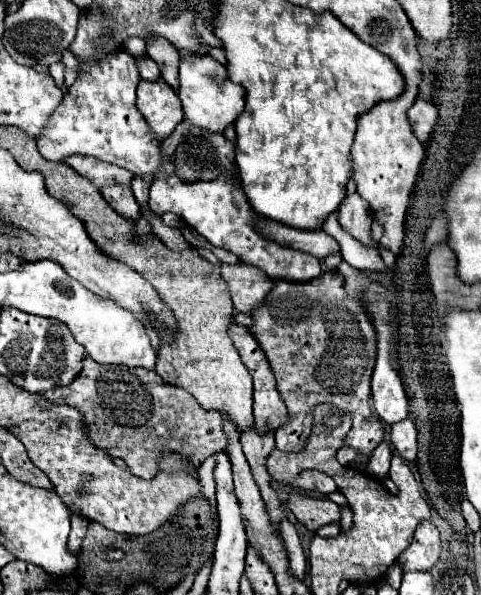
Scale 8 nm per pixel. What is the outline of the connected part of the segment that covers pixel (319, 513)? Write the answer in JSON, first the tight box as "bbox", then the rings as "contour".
{"bbox":[288,494,340,530],"contour":[[[292,494],[288,500],[294,516],[310,530],[318,530],[320,526],[340,522],[340,506],[328,498],[306,498],[300,494]]]}

